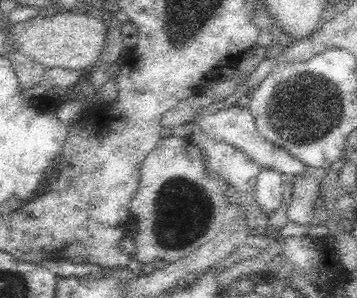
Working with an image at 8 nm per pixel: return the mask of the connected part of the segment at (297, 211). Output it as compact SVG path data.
M309 167L304 174L296 175L296 182L289 185L292 190L290 202L287 203L289 222L302 226L311 224L315 216L315 201L322 195L325 172L326 169Z

